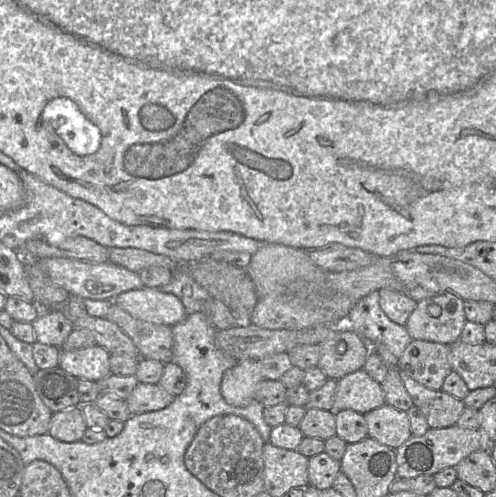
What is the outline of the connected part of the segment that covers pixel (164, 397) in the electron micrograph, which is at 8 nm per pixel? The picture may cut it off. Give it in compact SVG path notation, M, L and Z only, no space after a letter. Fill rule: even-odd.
M139 382L125 399L131 415L165 408L175 396L164 390L158 383Z

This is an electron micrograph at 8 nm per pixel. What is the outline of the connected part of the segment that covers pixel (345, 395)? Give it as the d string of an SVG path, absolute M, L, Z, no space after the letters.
M364 369L337 381L334 411L354 410L360 414L367 414L384 404L381 383L371 378Z

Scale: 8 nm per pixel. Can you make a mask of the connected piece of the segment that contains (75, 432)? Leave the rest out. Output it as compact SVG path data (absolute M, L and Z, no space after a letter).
M81 407L54 412L51 416L48 434L62 442L77 442L87 430Z

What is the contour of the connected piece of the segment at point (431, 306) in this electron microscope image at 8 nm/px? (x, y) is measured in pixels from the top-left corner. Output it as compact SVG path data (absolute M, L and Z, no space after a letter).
M442 292L418 301L405 327L412 340L451 346L459 340L467 320L464 300L451 292Z

